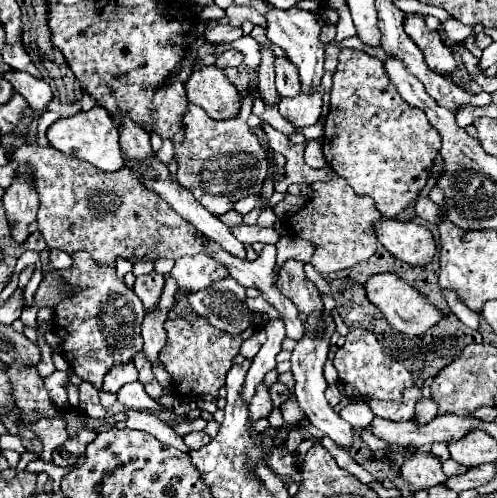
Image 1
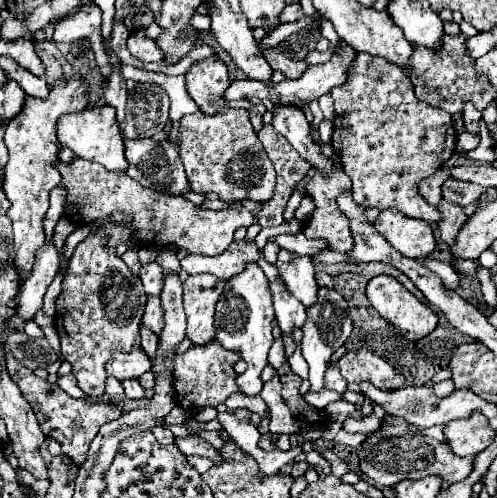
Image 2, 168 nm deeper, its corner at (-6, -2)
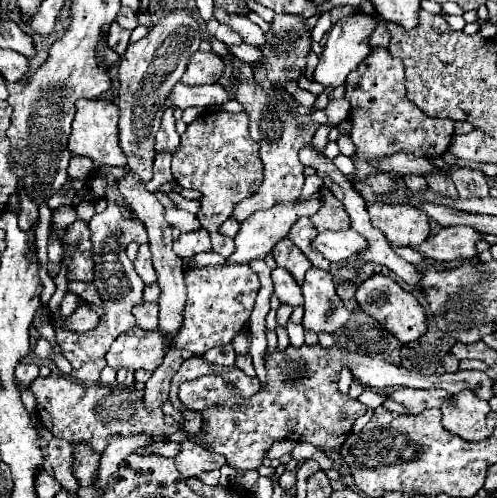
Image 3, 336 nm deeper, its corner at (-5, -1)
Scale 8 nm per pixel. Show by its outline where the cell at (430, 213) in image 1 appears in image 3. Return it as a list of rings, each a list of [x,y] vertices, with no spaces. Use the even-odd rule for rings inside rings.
[[[403,175],[403,179],[411,191],[425,191],[427,189],[427,181],[423,175]]]

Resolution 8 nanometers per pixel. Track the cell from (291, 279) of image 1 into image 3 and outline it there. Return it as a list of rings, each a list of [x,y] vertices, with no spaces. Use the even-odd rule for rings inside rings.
[[[285,237],[273,247],[271,253],[273,253],[277,265],[287,269],[295,277],[295,281],[301,285],[307,269],[311,269],[311,261],[301,253],[301,249],[291,239]]]

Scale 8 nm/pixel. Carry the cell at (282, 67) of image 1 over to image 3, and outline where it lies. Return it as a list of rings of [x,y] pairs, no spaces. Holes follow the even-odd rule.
[[[215,9],[215,15],[213,15],[213,17],[217,17],[221,23],[227,23],[233,31],[237,31],[237,33],[245,39],[245,43],[249,43],[249,45],[253,45],[253,47],[259,47],[259,45],[265,43],[263,31],[261,31],[253,21],[249,21],[247,17],[227,15],[223,9]]]

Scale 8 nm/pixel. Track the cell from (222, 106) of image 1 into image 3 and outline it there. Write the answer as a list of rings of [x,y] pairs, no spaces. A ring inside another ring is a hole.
[[[197,51],[191,55],[189,63],[187,63],[187,71],[181,77],[181,83],[185,85],[205,85],[205,83],[215,83],[221,73],[223,73],[223,57],[219,57],[217,53],[209,51]]]

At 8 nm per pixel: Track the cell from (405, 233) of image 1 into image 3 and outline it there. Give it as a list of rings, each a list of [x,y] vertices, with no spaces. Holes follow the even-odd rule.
[[[367,203],[373,227],[381,229],[389,243],[413,247],[429,237],[429,217],[411,205]]]

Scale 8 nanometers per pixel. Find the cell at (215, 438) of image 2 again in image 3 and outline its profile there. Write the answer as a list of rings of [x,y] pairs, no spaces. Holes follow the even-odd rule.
[[[181,441],[181,451],[175,457],[175,463],[179,473],[187,479],[187,477],[197,477],[201,471],[221,469],[225,465],[225,457],[191,441]]]

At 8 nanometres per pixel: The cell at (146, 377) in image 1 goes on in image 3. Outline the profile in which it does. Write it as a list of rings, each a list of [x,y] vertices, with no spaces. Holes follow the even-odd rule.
[[[141,301],[139,307],[133,309],[133,315],[135,315],[135,321],[139,327],[143,329],[155,329],[159,319],[157,319],[157,303],[147,303],[147,301]]]

